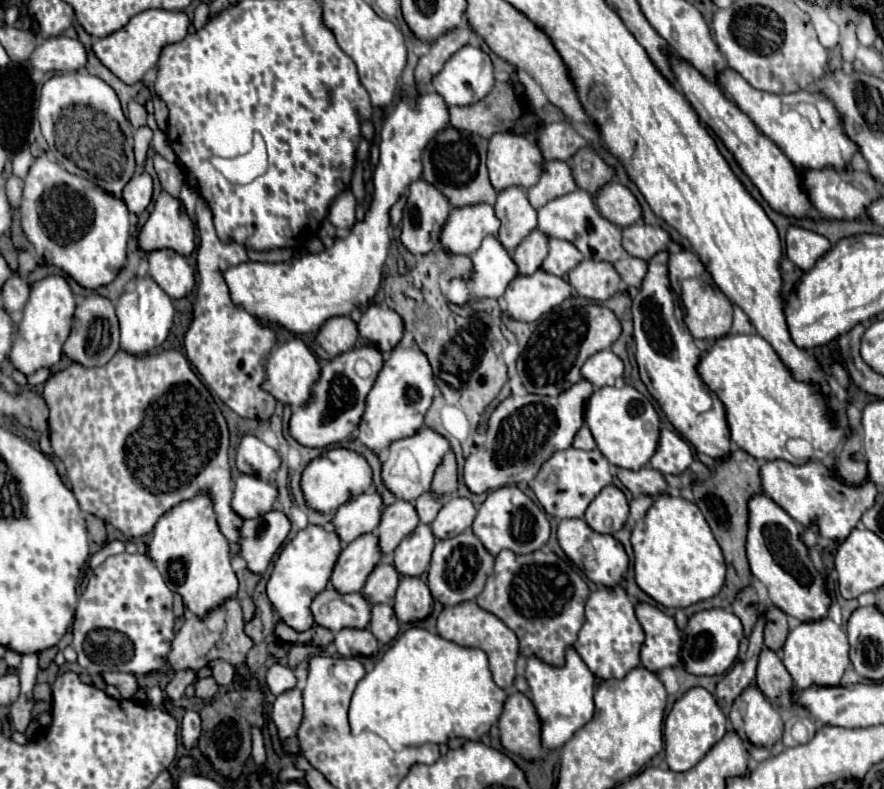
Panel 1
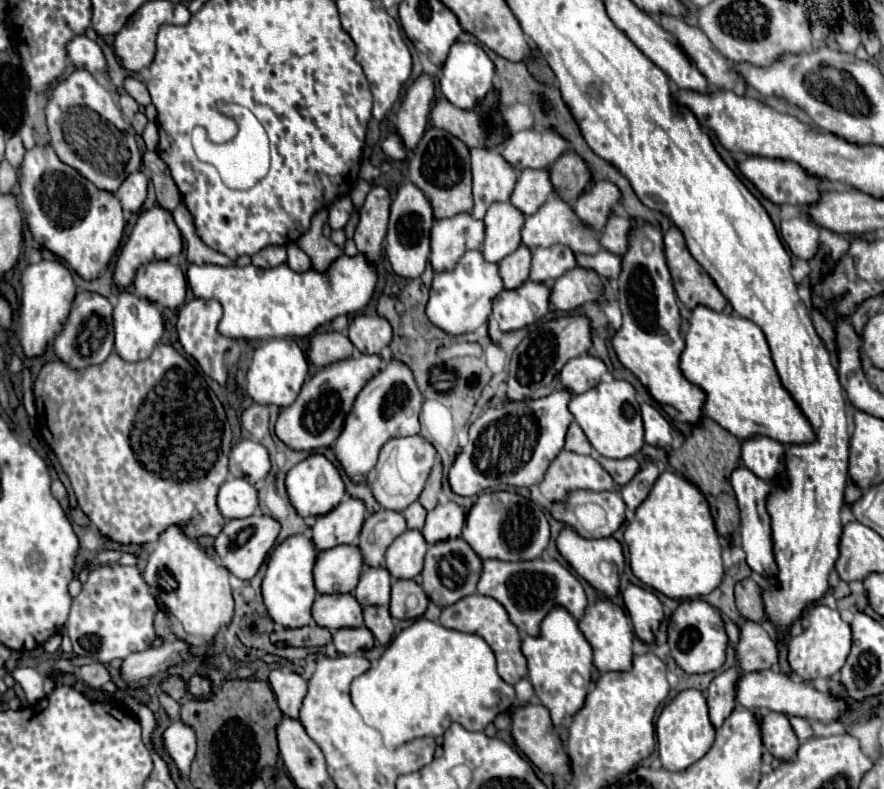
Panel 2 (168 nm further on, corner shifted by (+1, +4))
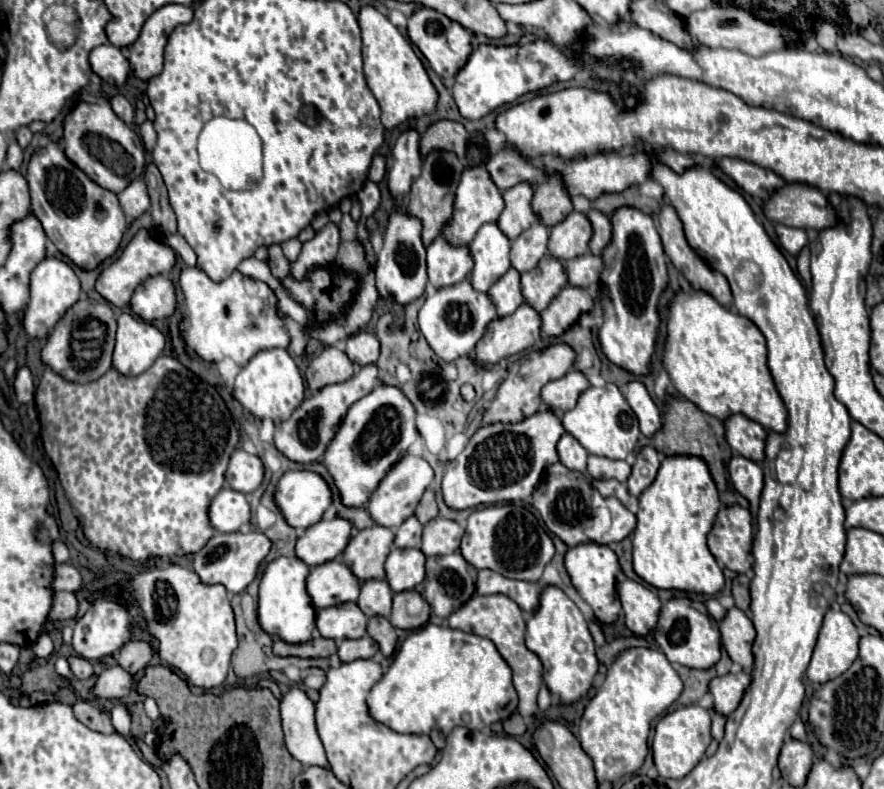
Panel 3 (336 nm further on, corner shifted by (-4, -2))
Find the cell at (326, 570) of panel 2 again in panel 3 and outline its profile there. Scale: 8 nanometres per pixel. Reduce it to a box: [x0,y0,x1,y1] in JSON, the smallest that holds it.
[306,561,360,609]

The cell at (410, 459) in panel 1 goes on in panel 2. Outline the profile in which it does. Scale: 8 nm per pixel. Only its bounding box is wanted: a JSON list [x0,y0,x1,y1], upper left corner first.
[373,435,437,511]

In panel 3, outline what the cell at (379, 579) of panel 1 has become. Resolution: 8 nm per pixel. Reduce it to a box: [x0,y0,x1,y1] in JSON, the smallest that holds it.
[358,579,394,617]

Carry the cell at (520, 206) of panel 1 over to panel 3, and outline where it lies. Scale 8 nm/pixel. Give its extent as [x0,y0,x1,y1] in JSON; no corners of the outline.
[470,223,510,291]

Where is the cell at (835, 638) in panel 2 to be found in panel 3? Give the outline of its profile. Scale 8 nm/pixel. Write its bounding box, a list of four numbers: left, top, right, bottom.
[806,609,860,683]

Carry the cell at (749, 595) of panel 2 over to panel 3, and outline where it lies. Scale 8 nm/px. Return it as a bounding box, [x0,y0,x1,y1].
[732,575,750,613]

